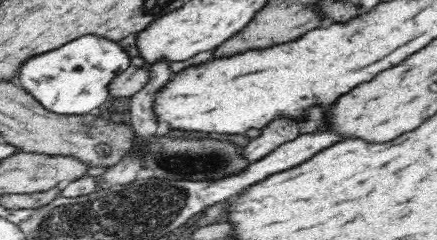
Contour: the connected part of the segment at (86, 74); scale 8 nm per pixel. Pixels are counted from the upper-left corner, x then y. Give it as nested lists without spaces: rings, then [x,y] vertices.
[[[84,34],[56,50],[30,56],[22,62],[17,77],[24,90],[46,110],[62,115],[85,115],[97,112],[99,106],[110,100],[108,86],[130,66],[130,59],[118,42],[97,34]]]

